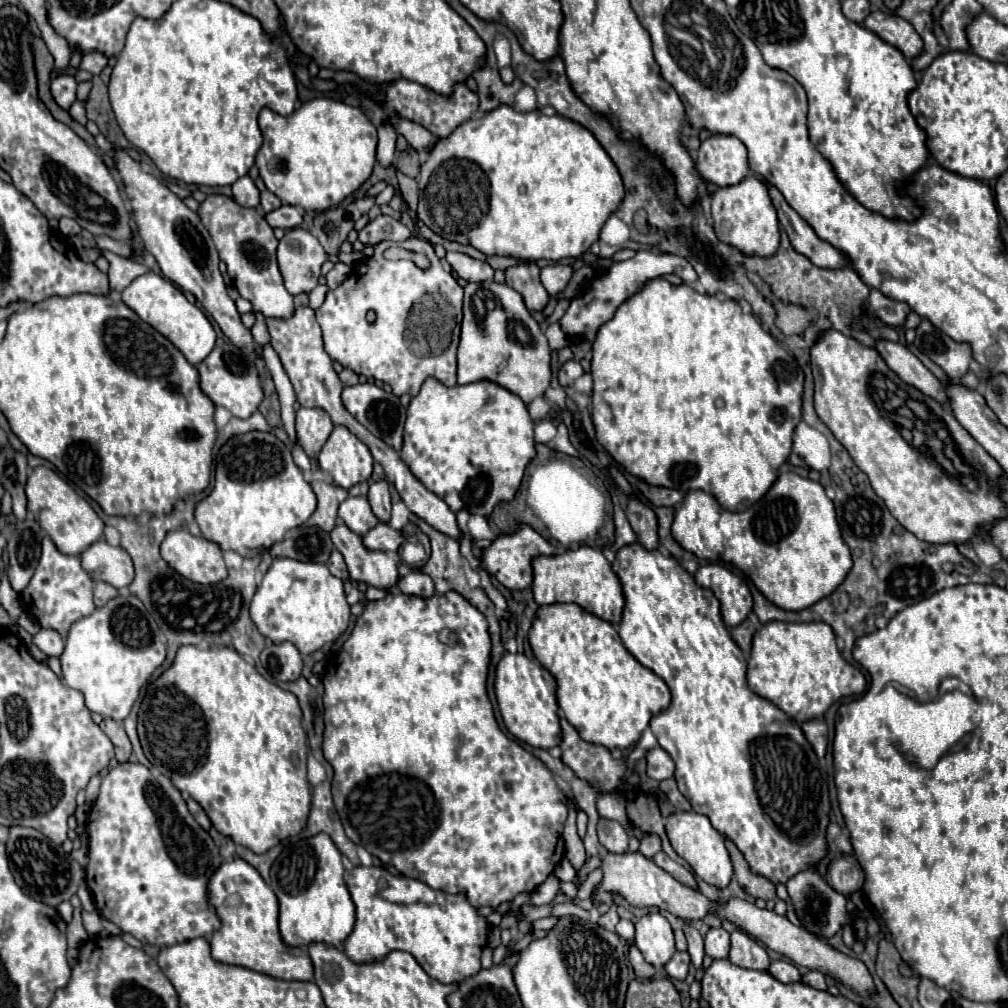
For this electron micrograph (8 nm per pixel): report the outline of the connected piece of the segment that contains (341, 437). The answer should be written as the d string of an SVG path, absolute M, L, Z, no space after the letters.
M334 426L318 454L318 468L330 474L334 486L352 488L372 476L372 454L346 426Z

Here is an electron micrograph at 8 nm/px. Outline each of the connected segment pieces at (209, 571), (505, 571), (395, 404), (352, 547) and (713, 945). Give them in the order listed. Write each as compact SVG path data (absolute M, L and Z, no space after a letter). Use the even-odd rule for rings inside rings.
M186 530L166 534L162 556L176 572L198 584L216 584L216 580L228 576L220 546Z
M520 524L518 530L514 534L502 534L498 536L496 540L492 540L492 544L488 548L482 550L482 556L480 556L480 566L492 574L502 586L510 588L510 590L524 590L532 584L532 558L536 556L550 556L550 554L556 554L556 550L536 532L532 530L528 524Z
M356 384L356 386L344 386L342 388L342 404L344 408L364 426L368 428L376 438L384 438L384 442L396 450L402 446L402 432L404 432L404 420L406 420L406 408L400 404L400 400L376 384Z
M342 522L332 528L330 536L336 550L344 556L352 580L366 582L376 588L396 588L400 572L398 562L390 554L382 550L368 550L362 542L362 536L352 532Z
M710 928L706 938L704 938L704 950L712 960L724 960L728 958L730 950L730 940L728 932L724 928Z

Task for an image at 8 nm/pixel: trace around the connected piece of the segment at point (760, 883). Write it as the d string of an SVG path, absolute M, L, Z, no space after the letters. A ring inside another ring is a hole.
M726 838L726 848L730 852L730 858L732 858L732 864L734 864L734 876L736 880L740 882L740 886L744 886L744 890L754 896L754 898L764 898L764 900L774 900L776 898L776 890L774 890L774 884L760 876L760 874L754 874L748 866L748 862L744 860L742 852L736 848L736 844L732 840Z

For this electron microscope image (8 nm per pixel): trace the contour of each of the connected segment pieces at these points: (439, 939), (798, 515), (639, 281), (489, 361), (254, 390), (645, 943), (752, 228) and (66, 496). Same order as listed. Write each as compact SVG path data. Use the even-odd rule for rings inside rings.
M356 866L350 872L346 884L356 906L356 924L352 934L344 942L344 952L348 952L352 960L372 960L372 956L384 956L384 952L404 950L418 960L428 976L442 984L456 984L456 980L464 980L464 976L472 976L472 972L480 970L480 954L486 946L488 922L468 902L464 892L448 894L444 890L434 890L420 880L394 876L380 866Z
M782 472L772 484L772 488L768 490L768 494L756 504L752 504L750 508L746 508L744 512L734 512L732 522L724 520L722 524L720 522L722 514L724 512L712 494L694 490L684 498L682 506L676 512L672 524L672 536L682 548L690 550L698 558L706 558L722 564L734 564L736 568L740 568L746 576L752 578L752 582L764 594L764 598L782 610L798 612L810 608L818 600L830 596L852 568L850 548L840 534L834 502L826 496L820 482L802 478L794 472Z
M636 252L636 256L630 258L630 260L614 262L606 274L594 278L594 288L590 292L586 292L584 296L578 296L578 298L572 300L570 308L566 310L564 318L560 320L562 330L568 336L584 336L586 340L592 342L596 338L598 328L614 316L616 308L624 300L628 300L628 296L634 296L648 280L660 278L660 276L666 276L666 274L676 274L676 276L680 276L688 284L698 280L698 274L692 268L692 264L688 264L688 260L684 260L682 256L676 256L676 254L666 254L666 252Z
M494 280L464 288L464 320L458 344L458 384L490 380L530 404L550 386L550 346L520 292Z
M226 342L224 346L216 346L198 364L198 372L200 372L200 388L214 402L214 406L224 406L236 418L248 418L258 410L264 398L260 374L254 360L236 344Z
M660 912L646 914L636 922L636 938L634 940L636 940L638 950L644 954L644 958L656 970L662 970L664 964L676 952L672 926Z
M748 176L736 186L718 188L712 196L712 220L716 236L746 256L772 256L780 246L776 208L772 206L766 184L758 176Z
M46 466L34 468L34 472L28 478L26 484L26 496L28 496L28 510L36 516L38 524L48 532L52 542L60 548L64 554L82 554L90 544L102 538L104 522L98 518L98 514L92 510L92 506L78 496L56 472L52 472Z

